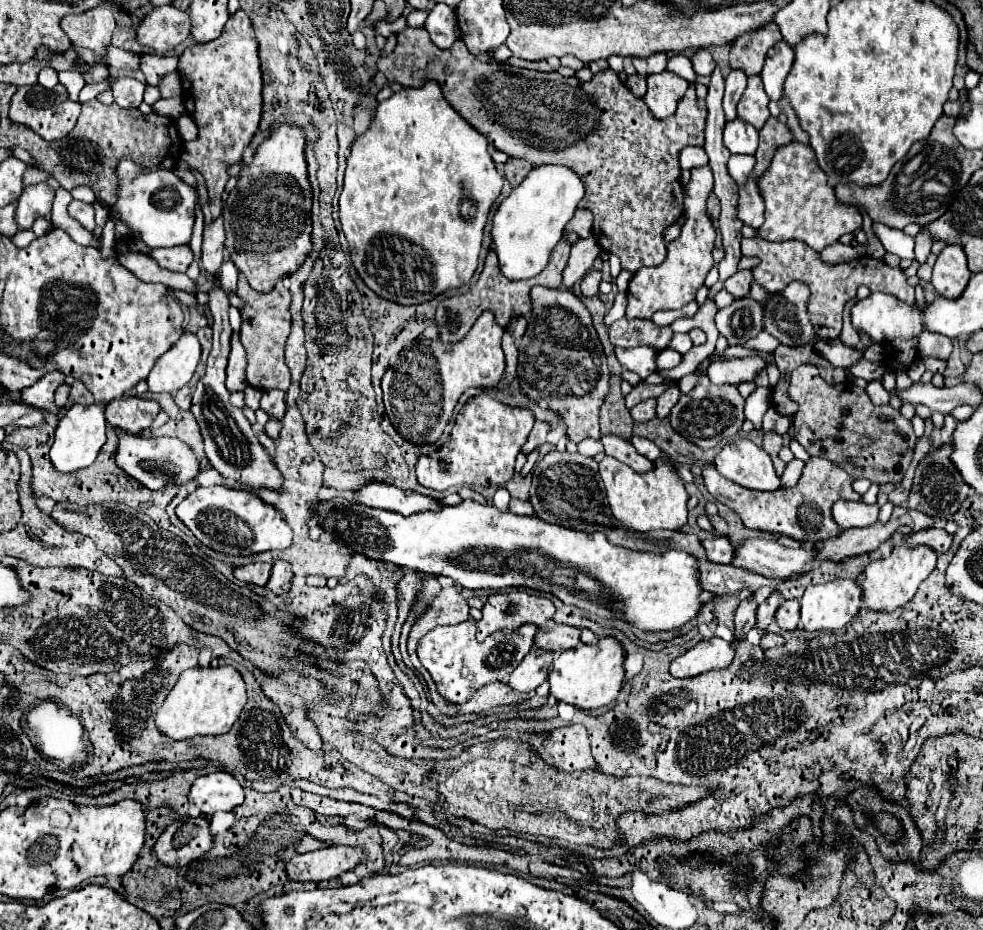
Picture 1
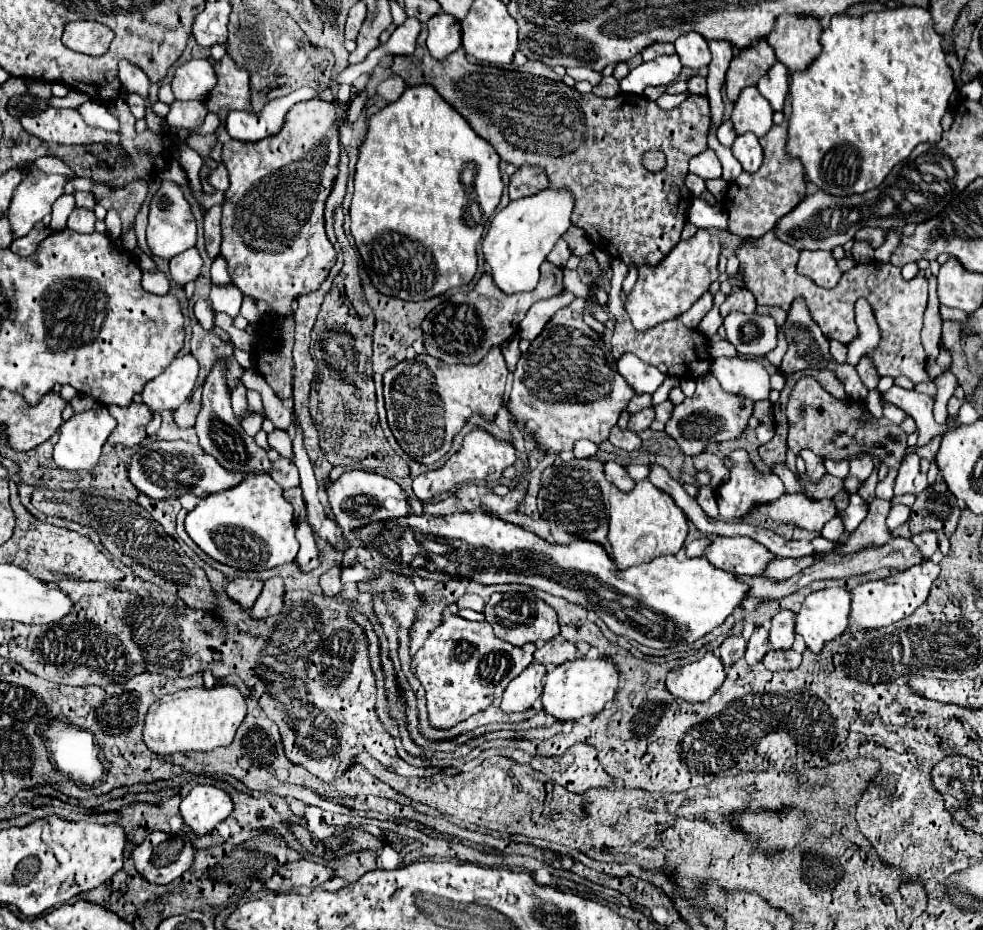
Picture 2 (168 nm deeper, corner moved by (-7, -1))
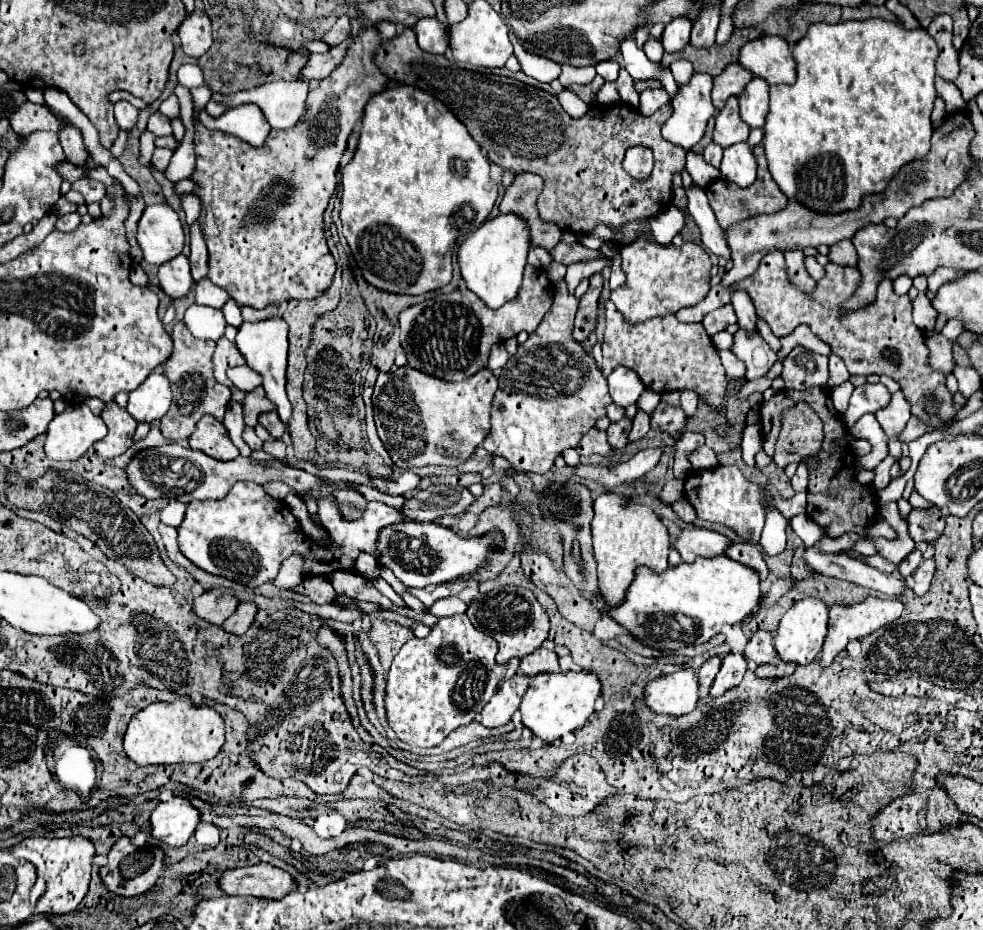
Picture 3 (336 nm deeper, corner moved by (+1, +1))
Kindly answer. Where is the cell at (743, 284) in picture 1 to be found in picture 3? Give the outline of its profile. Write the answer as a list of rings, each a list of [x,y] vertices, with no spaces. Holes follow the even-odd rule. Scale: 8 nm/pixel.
[[[726,303],[726,305],[718,307],[716,311],[712,311],[710,315],[706,315],[706,317],[702,319],[702,325],[704,325],[704,329],[706,329],[708,335],[714,335],[714,333],[726,329],[728,325],[734,325],[736,321],[738,321],[738,319],[736,319],[734,307],[732,307],[730,303]]]

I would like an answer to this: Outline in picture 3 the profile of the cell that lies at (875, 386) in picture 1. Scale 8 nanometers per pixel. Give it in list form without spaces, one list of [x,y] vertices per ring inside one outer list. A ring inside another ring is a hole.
[[[896,391],[890,403],[884,409],[876,411],[876,419],[890,439],[898,439],[900,431],[906,427],[910,419],[910,405],[906,401],[908,399],[904,397],[904,391]]]

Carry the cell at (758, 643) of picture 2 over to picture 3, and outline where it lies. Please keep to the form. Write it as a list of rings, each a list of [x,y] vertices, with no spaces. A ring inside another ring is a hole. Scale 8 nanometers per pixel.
[[[738,651],[738,653],[730,653],[724,657],[722,661],[722,667],[720,667],[720,673],[716,675],[716,681],[710,689],[710,695],[722,695],[726,689],[738,685],[744,677],[744,673],[748,671],[746,667],[746,659],[742,657],[744,653]]]

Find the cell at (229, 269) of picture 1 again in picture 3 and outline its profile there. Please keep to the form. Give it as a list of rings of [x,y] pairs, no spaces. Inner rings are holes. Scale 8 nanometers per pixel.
[[[228,299],[228,301],[226,301],[226,305],[222,307],[222,313],[224,313],[228,325],[234,325],[234,327],[240,327],[240,325],[242,325],[240,305],[238,305],[234,299]]]

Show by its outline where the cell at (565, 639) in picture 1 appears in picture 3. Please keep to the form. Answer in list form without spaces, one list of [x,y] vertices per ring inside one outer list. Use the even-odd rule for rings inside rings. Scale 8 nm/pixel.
[[[538,647],[534,653],[526,655],[520,661],[520,669],[524,675],[538,675],[538,673],[556,673],[558,669],[558,655],[554,653],[554,649],[546,649],[546,647]]]

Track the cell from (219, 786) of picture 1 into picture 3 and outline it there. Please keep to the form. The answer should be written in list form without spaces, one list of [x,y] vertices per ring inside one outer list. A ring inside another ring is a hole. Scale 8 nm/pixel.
[[[172,797],[152,811],[150,823],[152,837],[170,847],[182,847],[194,835],[200,823],[200,811],[186,797]]]

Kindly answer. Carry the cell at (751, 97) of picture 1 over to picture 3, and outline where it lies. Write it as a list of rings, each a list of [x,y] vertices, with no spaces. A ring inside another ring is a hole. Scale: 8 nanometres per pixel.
[[[730,97],[726,101],[724,109],[716,117],[716,127],[714,127],[712,141],[716,141],[718,145],[722,145],[726,149],[734,143],[748,141],[748,135],[750,135],[750,127],[740,117],[738,97]]]

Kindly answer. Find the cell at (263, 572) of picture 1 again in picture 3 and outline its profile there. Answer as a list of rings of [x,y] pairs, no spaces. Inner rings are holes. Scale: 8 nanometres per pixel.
[[[226,587],[204,591],[194,599],[196,615],[214,625],[222,625],[236,611],[236,607],[238,607],[238,599],[234,597],[234,591]]]

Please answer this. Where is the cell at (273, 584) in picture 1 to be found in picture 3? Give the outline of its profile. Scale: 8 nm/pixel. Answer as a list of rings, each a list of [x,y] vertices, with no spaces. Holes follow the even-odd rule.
[[[242,601],[236,609],[234,615],[230,615],[222,627],[224,631],[228,633],[234,633],[234,635],[244,635],[248,631],[248,627],[254,623],[256,619],[256,613],[258,613],[258,607],[254,601]]]

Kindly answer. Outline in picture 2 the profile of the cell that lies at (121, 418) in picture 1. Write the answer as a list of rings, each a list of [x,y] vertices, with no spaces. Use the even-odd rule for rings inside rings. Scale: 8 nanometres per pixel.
[[[130,403],[126,407],[110,405],[108,407],[110,415],[118,421],[118,427],[110,435],[112,445],[122,445],[122,447],[136,447],[140,441],[146,437],[146,425],[152,419],[152,413],[144,403]]]

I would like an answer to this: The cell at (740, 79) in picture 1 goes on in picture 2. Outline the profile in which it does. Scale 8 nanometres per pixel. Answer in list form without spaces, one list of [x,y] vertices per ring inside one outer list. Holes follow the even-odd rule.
[[[726,121],[724,125],[718,127],[718,141],[720,141],[724,147],[732,147],[734,139],[736,139],[736,133],[734,133],[734,127],[732,127],[730,121]]]

